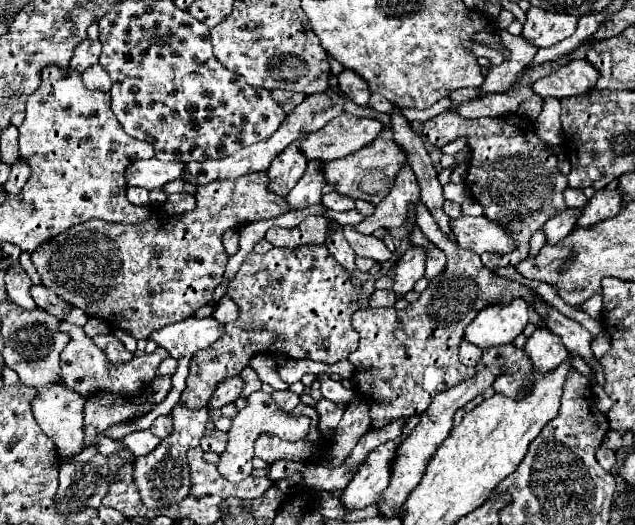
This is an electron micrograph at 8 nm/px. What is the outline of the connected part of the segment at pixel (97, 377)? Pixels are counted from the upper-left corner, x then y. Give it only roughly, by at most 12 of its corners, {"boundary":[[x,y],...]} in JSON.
{"boundary":[[61,321],[63,387],[91,399],[149,389],[167,349],[111,363],[83,327]]}

